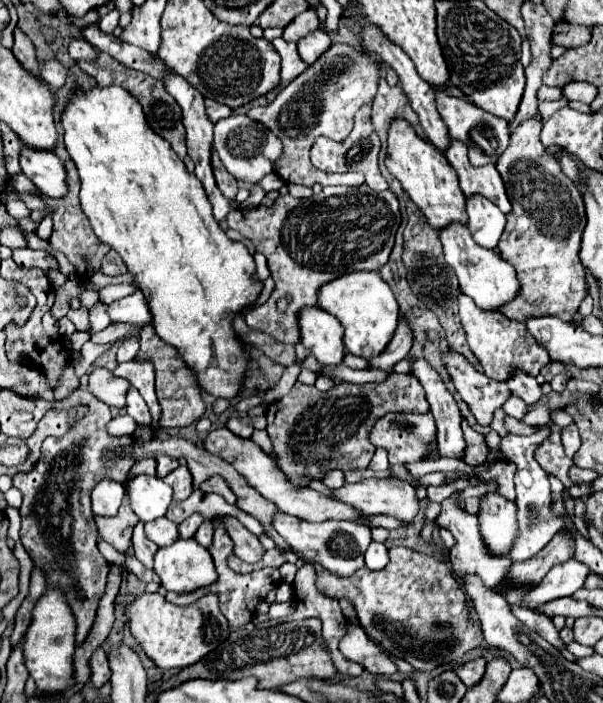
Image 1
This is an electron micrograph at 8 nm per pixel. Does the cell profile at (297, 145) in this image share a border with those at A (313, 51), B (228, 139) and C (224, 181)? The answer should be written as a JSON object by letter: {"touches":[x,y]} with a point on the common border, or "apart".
{"A":{"touches":[321,54]},"B":{"touches":[274,134]},"C":"apart"}

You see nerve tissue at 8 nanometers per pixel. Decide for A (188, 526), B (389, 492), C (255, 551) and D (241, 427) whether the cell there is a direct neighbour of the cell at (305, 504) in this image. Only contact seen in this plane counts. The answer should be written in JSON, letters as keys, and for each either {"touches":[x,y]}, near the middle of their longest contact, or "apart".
{"A":"apart","B":{"touches":[344,503]},"C":"apart","D":{"touches":[236,434]}}

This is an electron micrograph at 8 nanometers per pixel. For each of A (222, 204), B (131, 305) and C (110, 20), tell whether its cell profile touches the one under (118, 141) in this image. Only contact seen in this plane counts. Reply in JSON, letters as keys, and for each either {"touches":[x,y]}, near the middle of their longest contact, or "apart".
{"A":{"touches":[206,196]},"B":{"touches":[148,305]},"C":"apart"}

